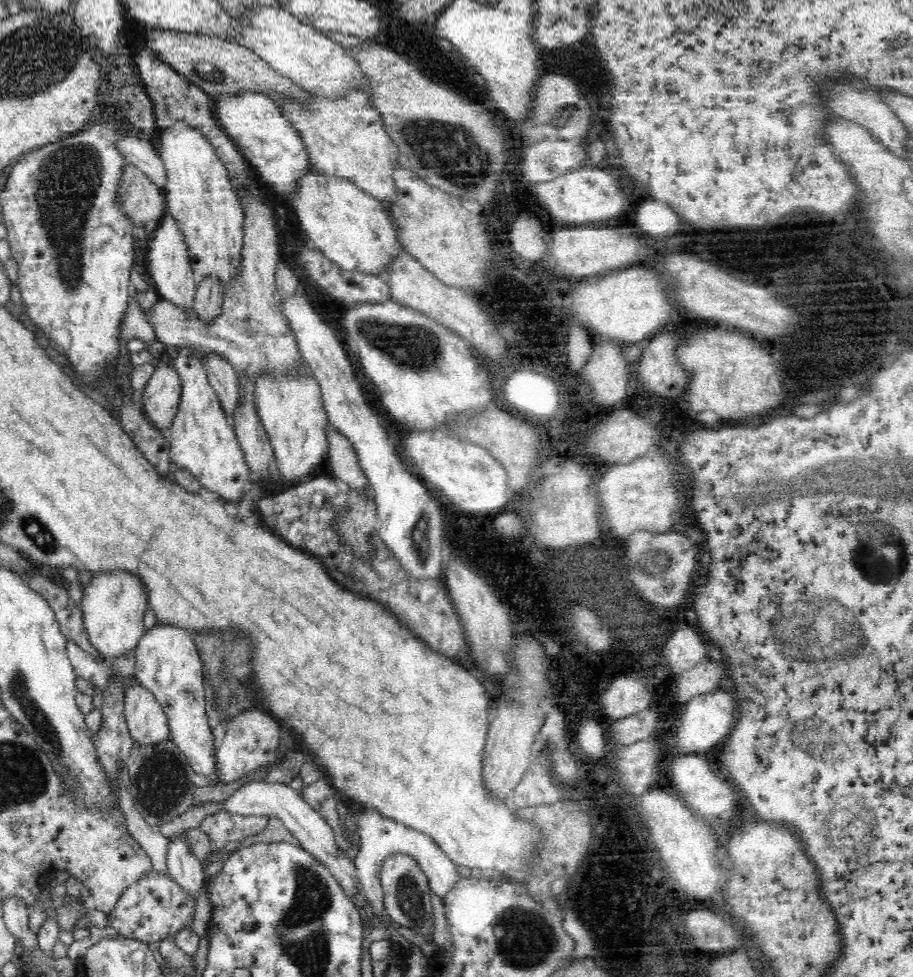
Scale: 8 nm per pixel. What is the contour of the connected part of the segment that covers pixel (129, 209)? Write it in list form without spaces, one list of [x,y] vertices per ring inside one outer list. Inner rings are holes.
[[[132,163],[126,164],[122,179],[120,201],[124,213],[132,217],[137,226],[151,227],[150,220],[154,220],[155,225],[167,209],[163,190],[158,189],[150,177]]]

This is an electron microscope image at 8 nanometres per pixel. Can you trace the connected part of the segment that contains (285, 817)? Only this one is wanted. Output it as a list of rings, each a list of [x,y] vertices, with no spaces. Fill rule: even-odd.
[[[264,780],[246,782],[222,803],[223,805],[220,808],[229,814],[268,816],[269,819],[270,817],[280,819],[284,826],[291,831],[291,834],[299,840],[302,848],[307,850],[314,858],[317,858],[340,883],[343,891],[360,911],[363,928],[365,930],[372,928],[372,920],[376,918],[376,913],[374,913],[372,903],[368,901],[368,895],[366,895],[364,887],[362,887],[362,881],[360,881],[358,871],[356,871],[356,863],[338,847],[336,838],[334,838],[334,829],[330,824],[302,798],[301,794],[292,789],[290,784],[270,783]]]

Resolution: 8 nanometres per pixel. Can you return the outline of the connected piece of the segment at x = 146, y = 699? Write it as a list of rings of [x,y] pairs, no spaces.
[[[135,677],[125,688],[124,701],[125,717],[134,741],[150,744],[170,739],[162,705]]]

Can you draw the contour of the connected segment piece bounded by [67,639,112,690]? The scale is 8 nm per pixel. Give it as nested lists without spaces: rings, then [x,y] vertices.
[[[67,640],[67,653],[70,657],[75,674],[84,680],[92,682],[95,686],[104,690],[112,678],[112,666],[110,662],[98,663],[89,654],[82,650],[76,641]]]

